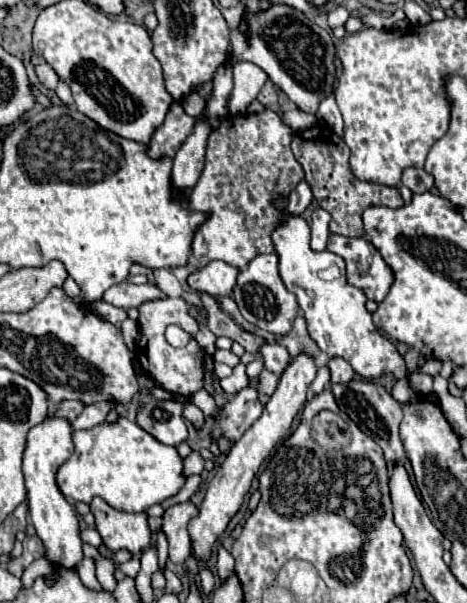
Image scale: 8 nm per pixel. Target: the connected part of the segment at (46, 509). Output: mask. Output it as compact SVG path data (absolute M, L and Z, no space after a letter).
M49 415L45 423L39 427L33 427L27 435L27 451L23 455L23 473L25 473L25 485L27 485L27 503L29 503L29 515L33 521L33 527L37 531L37 537L45 545L45 559L53 567L53 573L45 577L47 585L53 585L51 577L59 571L77 571L81 559L83 559L83 541L79 537L79 519L73 511L73 505L67 503L65 495L57 487L55 475L57 469L73 455L73 441L71 441L71 425L67 419L55 419L55 415Z

